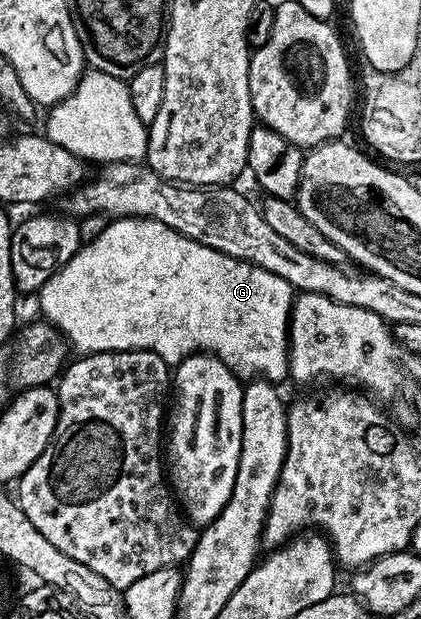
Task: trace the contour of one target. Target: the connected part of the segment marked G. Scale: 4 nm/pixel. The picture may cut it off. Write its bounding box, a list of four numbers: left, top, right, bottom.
[39,218,295,384]

